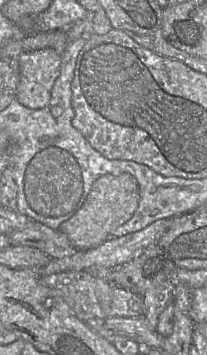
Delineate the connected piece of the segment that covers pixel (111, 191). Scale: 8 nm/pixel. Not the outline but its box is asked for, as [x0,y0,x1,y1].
[59,175,139,251]

